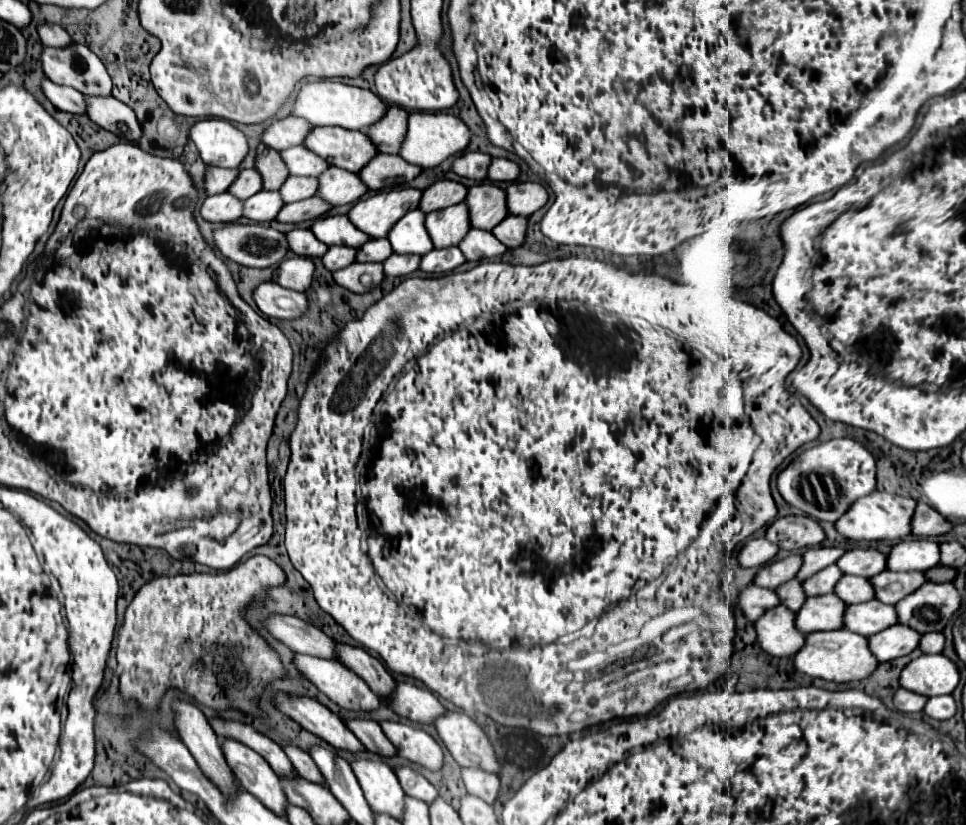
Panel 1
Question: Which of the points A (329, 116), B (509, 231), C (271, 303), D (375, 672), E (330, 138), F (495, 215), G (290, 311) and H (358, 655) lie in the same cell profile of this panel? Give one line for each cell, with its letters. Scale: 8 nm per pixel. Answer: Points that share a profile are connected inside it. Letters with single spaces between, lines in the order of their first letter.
A
B
C G
D H
E
F

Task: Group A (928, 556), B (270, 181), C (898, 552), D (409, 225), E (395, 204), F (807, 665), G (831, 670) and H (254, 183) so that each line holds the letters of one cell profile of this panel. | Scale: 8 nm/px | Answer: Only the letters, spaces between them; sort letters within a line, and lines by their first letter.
A C
B
D
E
F G
H

